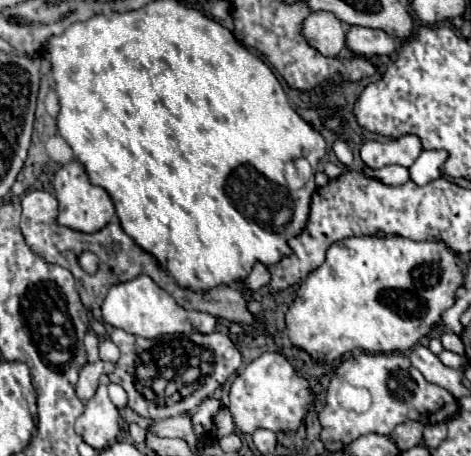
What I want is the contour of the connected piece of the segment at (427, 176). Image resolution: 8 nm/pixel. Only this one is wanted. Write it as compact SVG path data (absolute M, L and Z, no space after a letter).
M421 151L417 161L409 167L409 175L417 185L425 185L441 177L441 165L447 159L447 151Z

